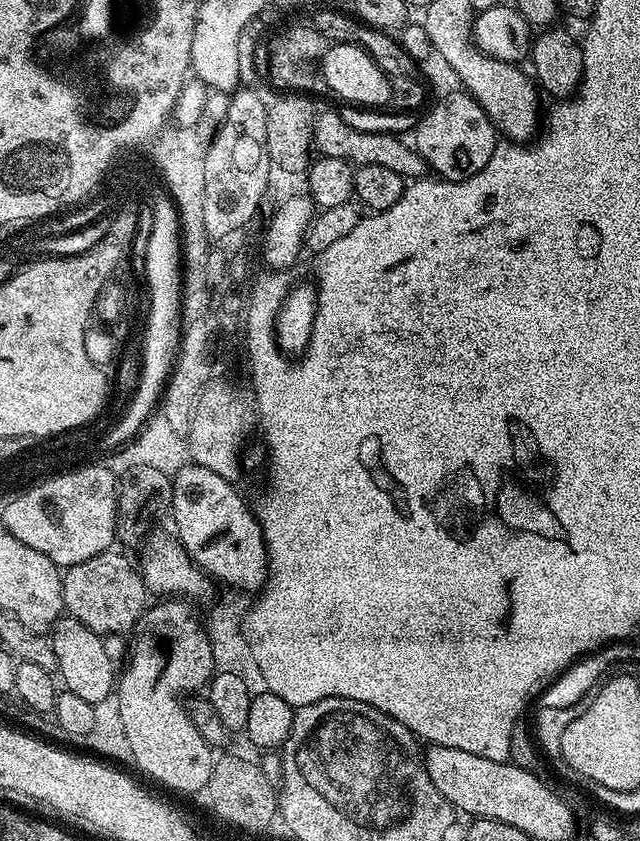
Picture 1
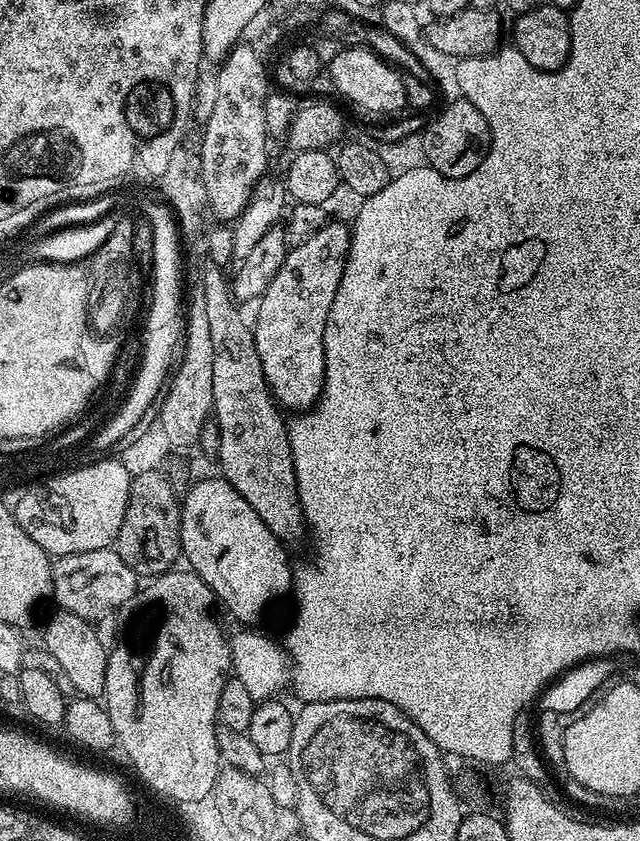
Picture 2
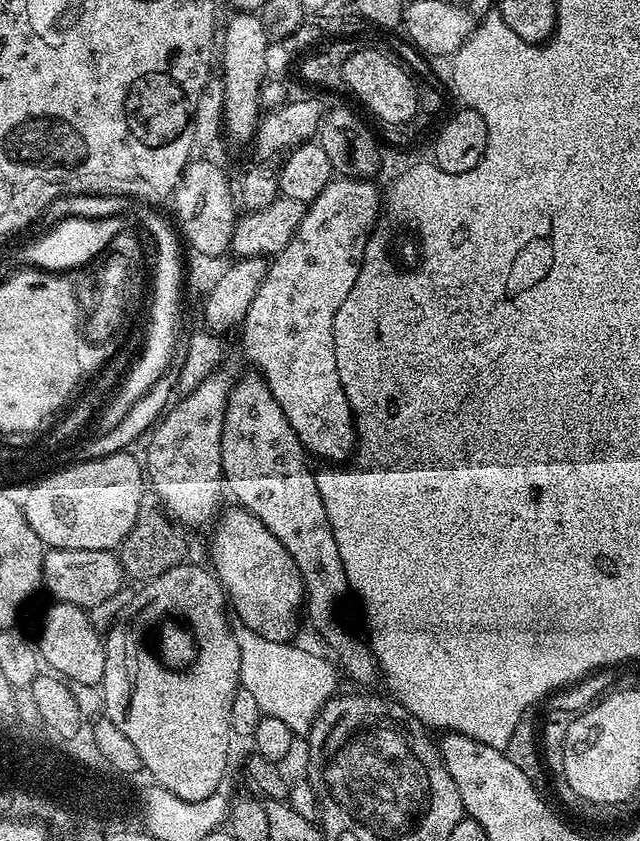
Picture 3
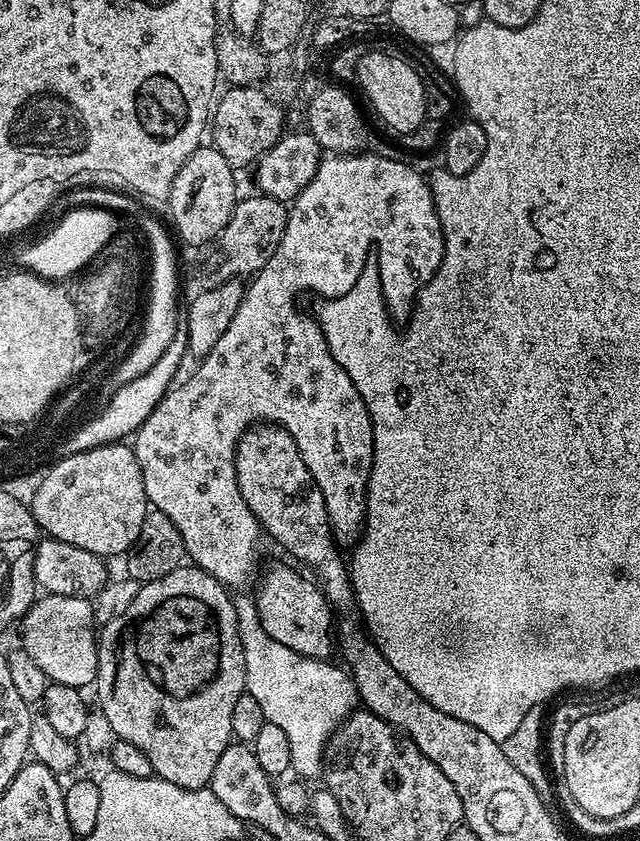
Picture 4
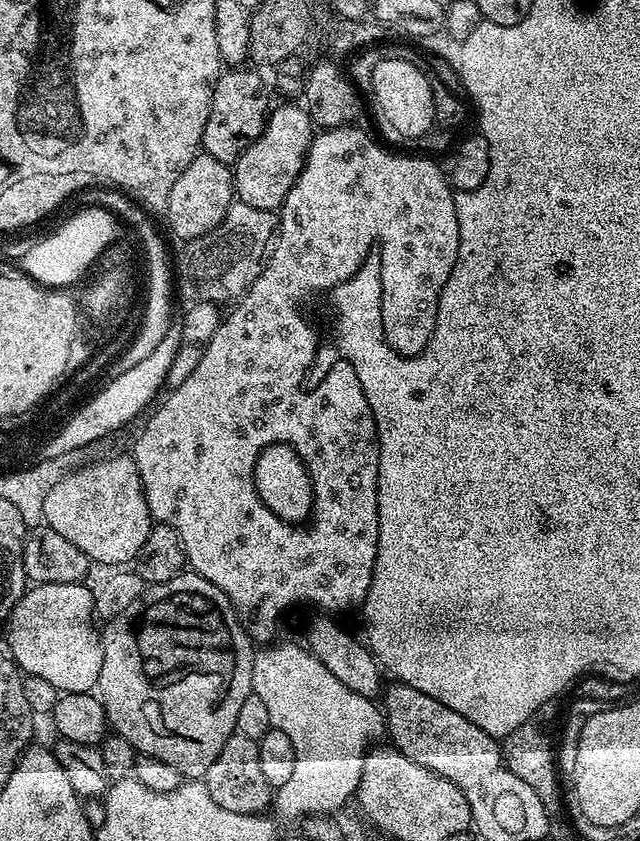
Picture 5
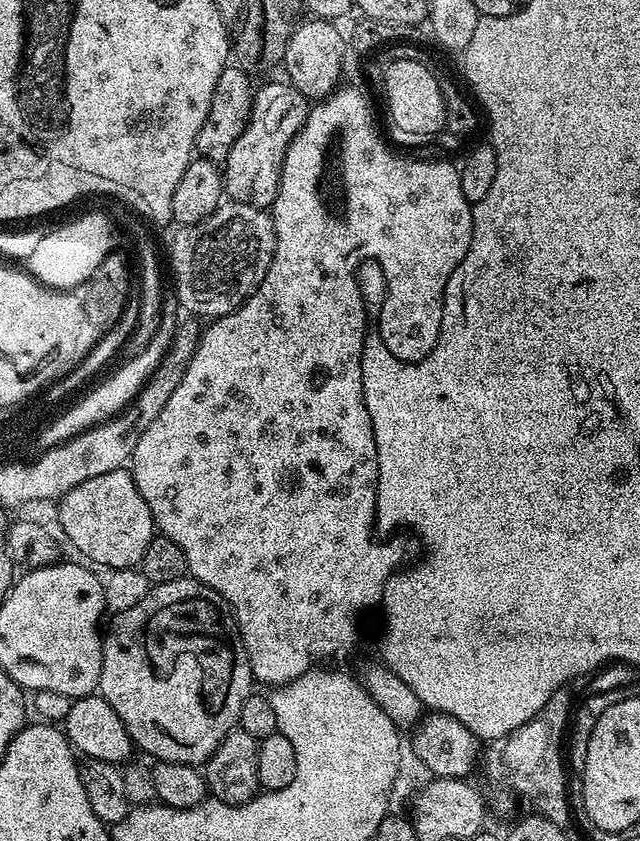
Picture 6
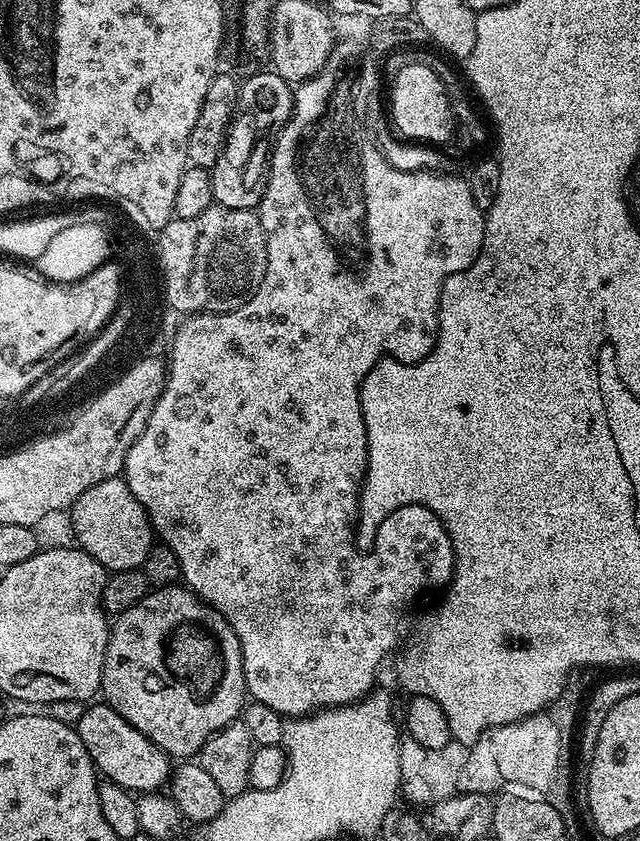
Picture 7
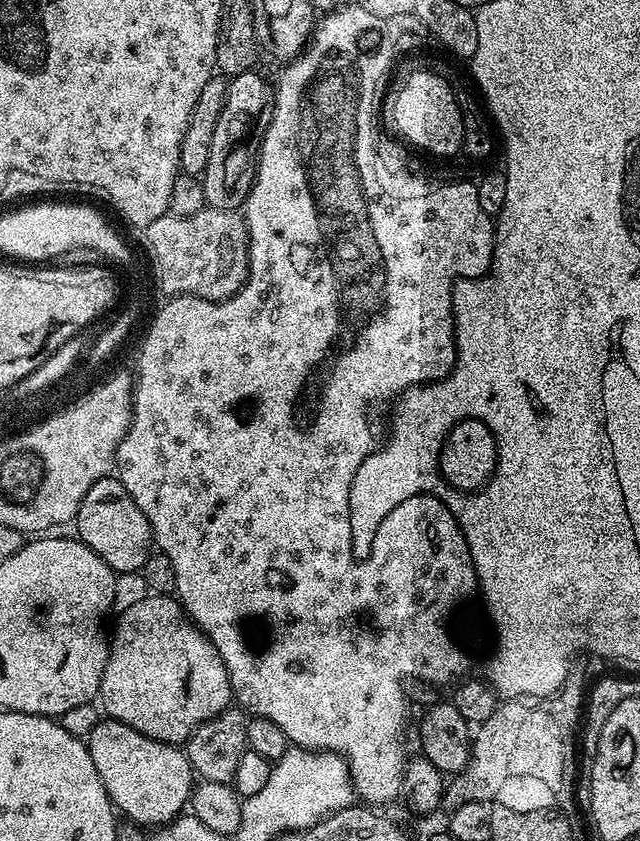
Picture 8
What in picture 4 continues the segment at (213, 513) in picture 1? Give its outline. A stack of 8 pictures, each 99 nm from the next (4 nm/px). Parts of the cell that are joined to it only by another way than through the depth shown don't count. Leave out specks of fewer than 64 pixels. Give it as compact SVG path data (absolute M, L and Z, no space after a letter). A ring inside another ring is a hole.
M288 564L265 567L255 585L256 613L262 622L262 630L266 630L274 642L282 642L282 646L290 646L290 650L306 658L331 661L334 656L333 610L316 581Z

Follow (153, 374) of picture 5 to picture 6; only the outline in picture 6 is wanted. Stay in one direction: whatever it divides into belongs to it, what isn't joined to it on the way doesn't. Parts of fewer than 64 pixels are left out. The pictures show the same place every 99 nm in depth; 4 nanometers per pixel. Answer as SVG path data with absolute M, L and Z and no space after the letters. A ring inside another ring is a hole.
M170 286L163 287L160 294L160 320L156 325L155 334L147 343L146 348L132 357L127 357L123 361L124 364L106 380L97 379L88 389L93 388L81 400L71 401L65 410L63 419L53 424L52 428L48 428L48 432L44 432L44 436L40 436L40 440L36 440L36 448L53 448L56 444L64 444L68 440L73 440L87 428L93 428L96 424L101 424L103 420L119 415L121 410L128 407L147 384L154 370L161 364L166 350L169 349L170 342L173 341L174 330L177 329L181 316L181 309L177 305L176 290Z

